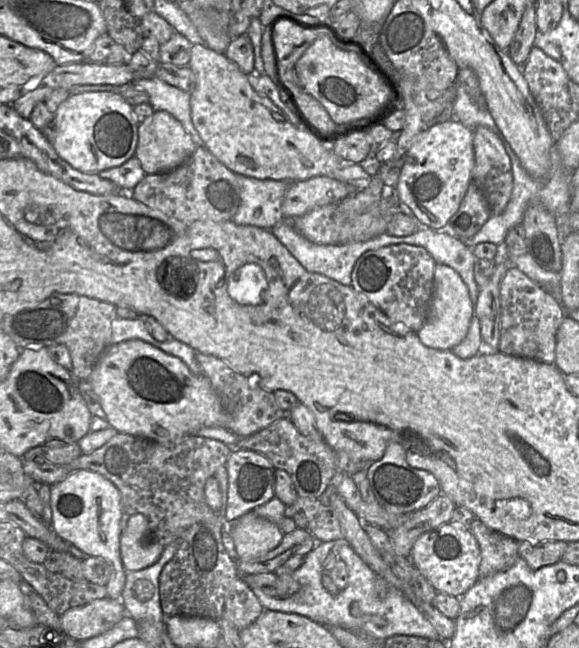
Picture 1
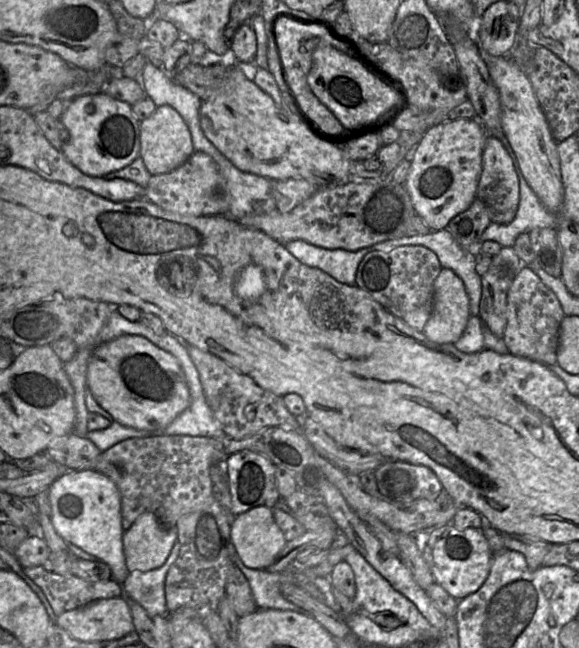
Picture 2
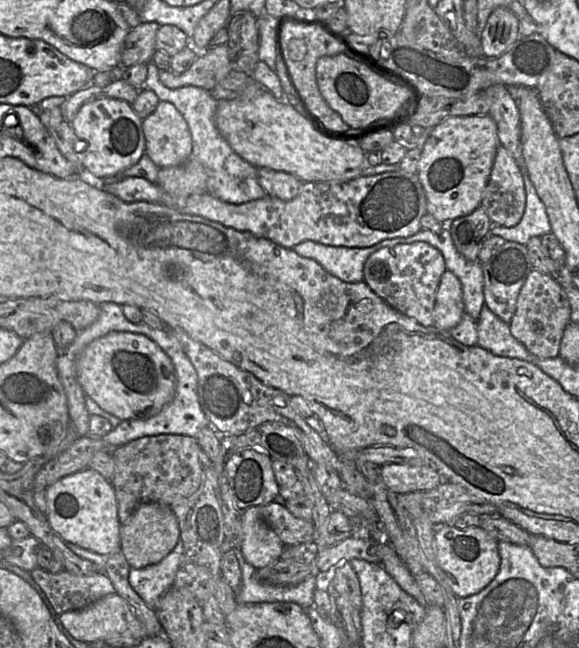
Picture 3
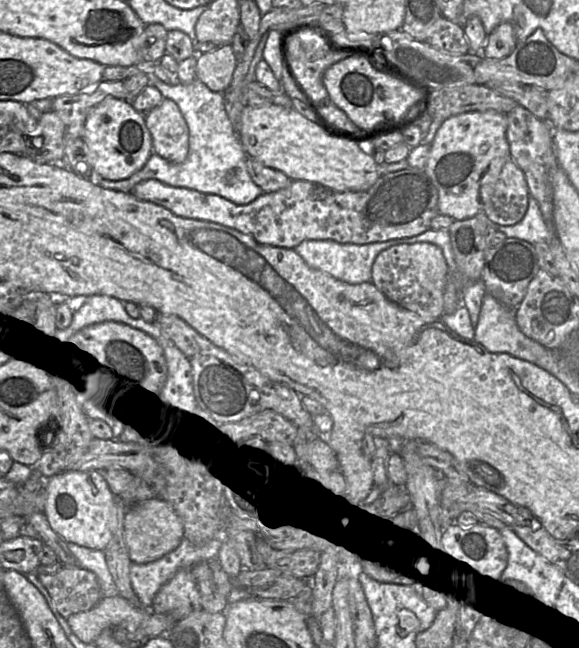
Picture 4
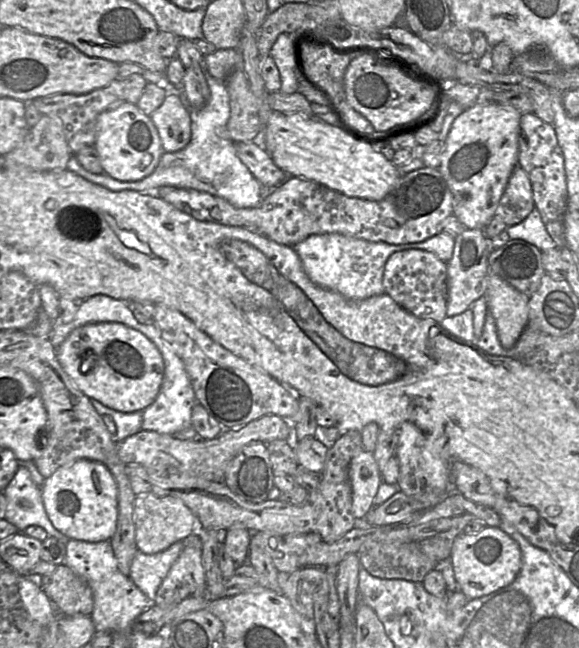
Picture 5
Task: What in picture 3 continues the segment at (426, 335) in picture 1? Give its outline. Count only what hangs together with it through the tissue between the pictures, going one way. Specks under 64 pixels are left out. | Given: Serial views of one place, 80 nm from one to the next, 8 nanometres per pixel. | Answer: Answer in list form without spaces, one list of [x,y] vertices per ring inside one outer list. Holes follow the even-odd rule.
[[[446,270],[442,276],[436,293],[433,312],[433,325],[445,331],[456,327],[465,313],[463,292],[460,280]]]

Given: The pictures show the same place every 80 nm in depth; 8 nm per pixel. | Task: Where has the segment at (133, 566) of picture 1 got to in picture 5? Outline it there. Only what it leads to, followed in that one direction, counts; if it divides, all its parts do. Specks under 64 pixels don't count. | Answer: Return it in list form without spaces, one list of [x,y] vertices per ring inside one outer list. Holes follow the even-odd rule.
[[[139,494],[135,500],[133,519],[138,550],[145,554],[155,554],[191,535],[195,514],[177,497]]]

